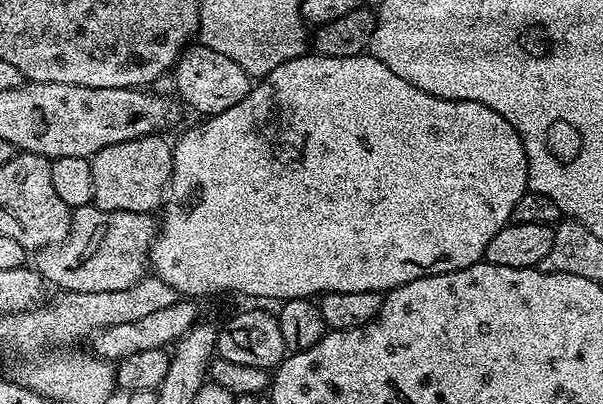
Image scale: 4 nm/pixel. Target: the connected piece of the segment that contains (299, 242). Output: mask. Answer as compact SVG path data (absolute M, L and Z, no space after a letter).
M308 54L298 56L281 66L277 66L277 70L268 73L267 76L262 77L258 83L252 86L249 94L245 94L245 98L241 98L241 102L237 102L237 106L229 106L229 110L221 110L215 115L215 144L199 144L199 160L191 160L191 168L187 168L187 176L171 176L171 183L165 193L167 213L164 214L163 220L161 216L161 223L155 233L155 240L151 243L149 264L154 275L158 276L160 280L164 280L169 286L173 286L176 293L183 298L215 296L218 292L244 292L247 296L260 296L263 300L282 302L285 300L315 298L324 292L369 290L370 292L386 293L392 288L408 284L422 276L436 276L442 272L461 270L470 264L480 263L487 255L489 238L493 238L493 234L497 234L497 230L501 230L505 225L512 223L513 206L517 206L517 202L528 191L525 146L521 142L517 130L513 130L513 126L509 126L509 122L505 122L505 118L501 118L501 114L497 114L497 110L489 110L489 106L481 106L481 102L446 100L445 98L437 98L425 90L417 90L417 86L405 82L405 78L397 78L397 74L393 74L393 70L389 70L389 66L385 66L385 62L381 62L377 57L370 54L350 56L349 58Z

